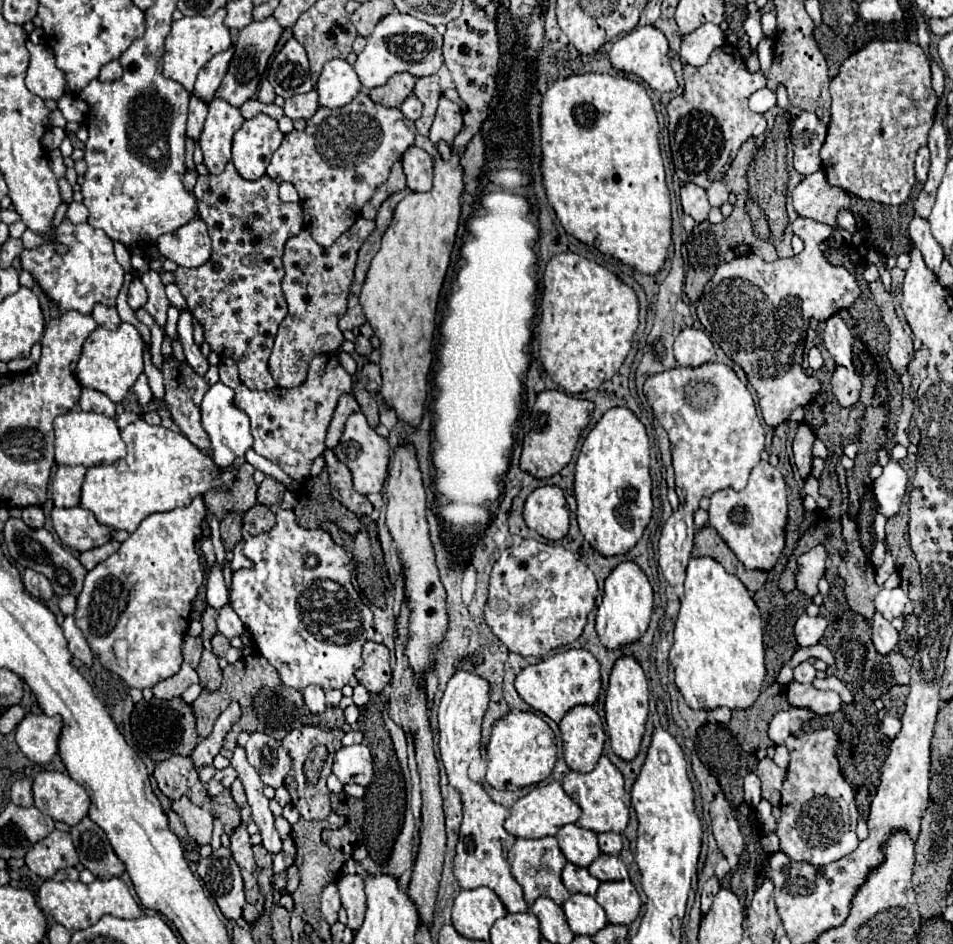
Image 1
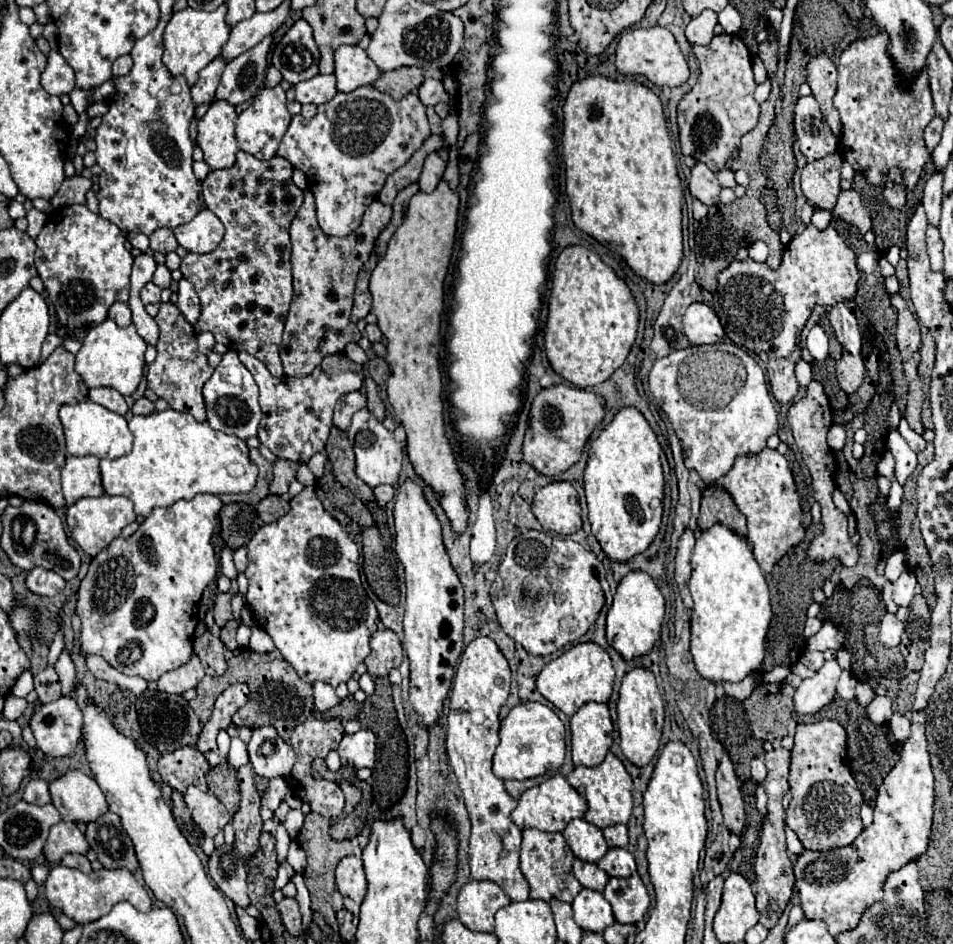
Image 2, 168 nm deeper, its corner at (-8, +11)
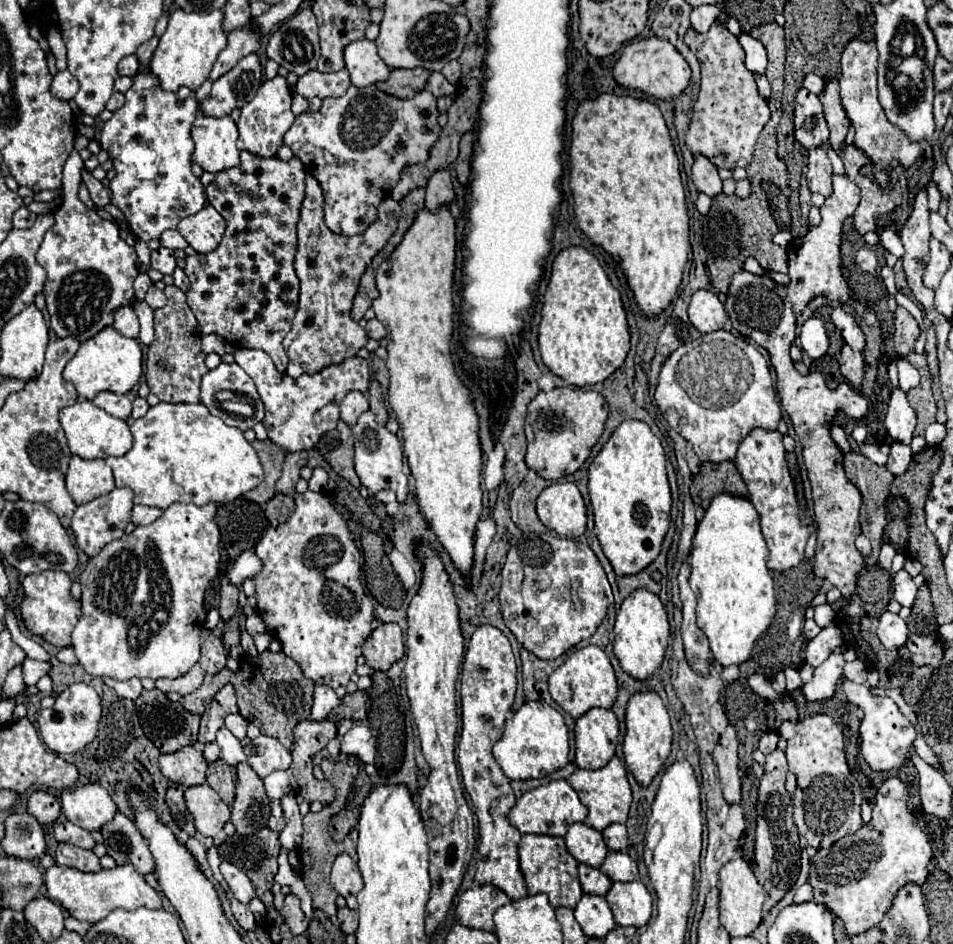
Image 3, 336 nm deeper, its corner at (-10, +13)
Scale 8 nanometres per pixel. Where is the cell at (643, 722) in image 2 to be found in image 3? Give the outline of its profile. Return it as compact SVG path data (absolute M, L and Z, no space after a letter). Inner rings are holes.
M636 693L626 707L626 737L624 737L624 759L638 785L648 787L658 775L660 767L668 759L672 749L672 727L668 711L658 693Z

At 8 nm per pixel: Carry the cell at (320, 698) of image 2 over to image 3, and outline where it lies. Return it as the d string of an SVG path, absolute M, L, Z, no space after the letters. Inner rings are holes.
M316 685L314 689L314 705L312 705L312 715L310 719L314 721L322 721L328 717L328 713L340 703L340 699L336 697L334 689L330 689L328 685Z

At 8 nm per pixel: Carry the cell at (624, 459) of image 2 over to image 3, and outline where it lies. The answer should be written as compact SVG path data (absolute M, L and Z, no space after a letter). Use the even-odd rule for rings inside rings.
M624 421L590 463L588 489L594 509L594 531L616 575L636 575L660 553L670 527L672 495L660 439L642 421Z

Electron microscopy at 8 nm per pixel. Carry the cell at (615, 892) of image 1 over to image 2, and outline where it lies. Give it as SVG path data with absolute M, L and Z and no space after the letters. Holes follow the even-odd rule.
M632 875L628 879L610 877L604 897L612 905L614 917L620 923L638 923L650 907L650 897L640 875Z

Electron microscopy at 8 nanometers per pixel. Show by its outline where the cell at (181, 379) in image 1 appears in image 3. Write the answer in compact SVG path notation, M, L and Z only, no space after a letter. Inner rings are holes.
M166 285L164 295L168 303L154 311L156 337L146 353L146 383L150 391L166 403L198 403L200 401L200 381L208 373L204 365L204 353L200 351L200 329L194 313L186 303L186 295L176 285Z

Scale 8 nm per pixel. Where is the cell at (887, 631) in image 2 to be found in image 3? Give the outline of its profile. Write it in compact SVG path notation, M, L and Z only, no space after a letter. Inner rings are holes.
M884 611L882 613L880 625L878 625L876 633L878 633L878 639L882 641L882 645L886 649L902 647L906 643L906 639L908 639L906 621L900 619L896 613L890 613L890 611Z

